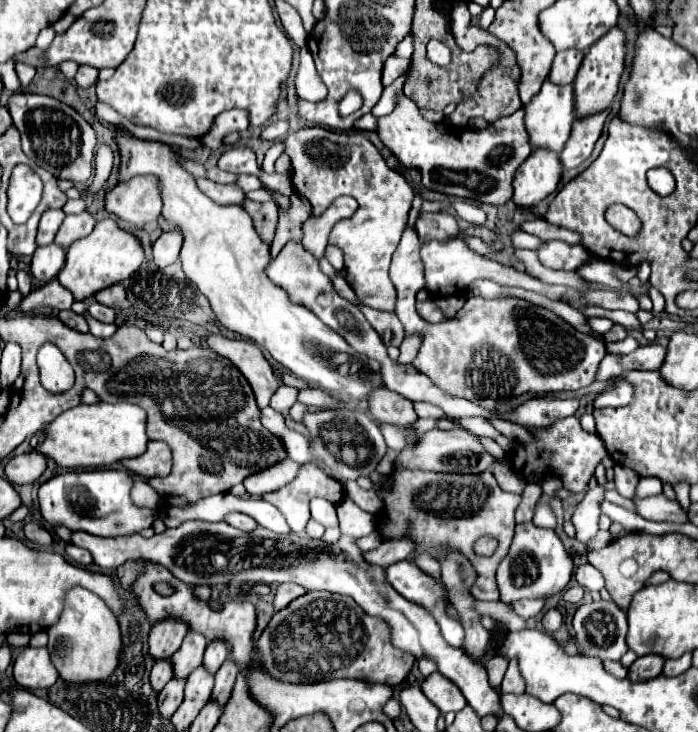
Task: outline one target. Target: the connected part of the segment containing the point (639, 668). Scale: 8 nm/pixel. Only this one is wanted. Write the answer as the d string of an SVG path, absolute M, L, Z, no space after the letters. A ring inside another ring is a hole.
M659 654L641 656L641 658L637 658L631 664L631 668L629 668L629 680L637 682L637 680L655 678L655 676L659 676L663 672L663 664L665 664L665 658L659 656Z

